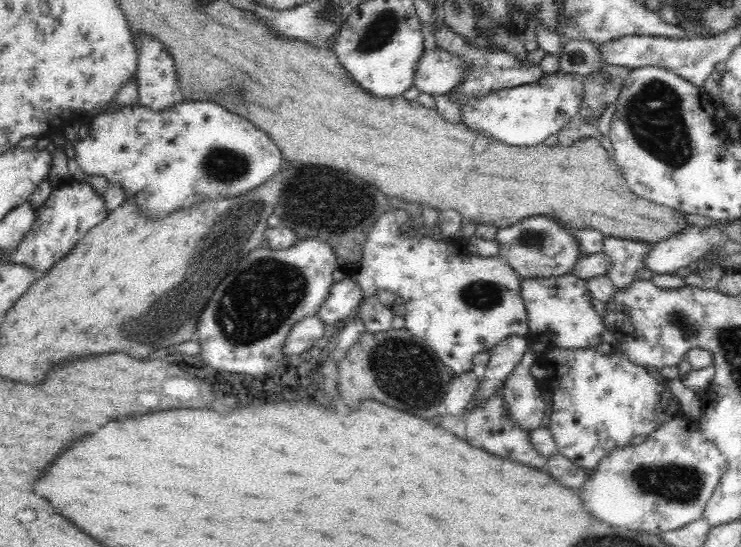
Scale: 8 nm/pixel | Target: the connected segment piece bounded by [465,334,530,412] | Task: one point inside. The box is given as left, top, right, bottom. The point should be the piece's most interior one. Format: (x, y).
(504, 357)

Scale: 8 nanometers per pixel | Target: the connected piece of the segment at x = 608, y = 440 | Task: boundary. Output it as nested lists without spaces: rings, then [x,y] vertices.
[[[595,347],[546,349],[538,357],[538,364],[541,365],[542,368],[544,367],[548,372],[545,376],[546,380],[544,380],[544,382],[546,382],[546,384],[548,384],[548,388],[552,390],[553,411],[552,414],[550,414],[547,426],[554,437],[559,453],[563,454],[566,458],[569,458],[574,464],[576,464],[576,466],[580,466],[591,471],[595,469],[600,464],[600,461],[604,457],[607,457],[608,454],[630,445],[632,438],[636,438],[636,436],[648,436],[651,432],[654,432],[662,422],[666,422],[668,419],[674,419],[675,416],[678,416],[678,405],[674,406],[674,403],[670,401],[670,389],[664,385],[660,385],[659,382],[656,382],[654,378],[650,377],[645,368],[638,366],[634,362],[630,362],[630,360],[628,360],[620,350],[614,350],[610,355],[604,355],[596,351]]]

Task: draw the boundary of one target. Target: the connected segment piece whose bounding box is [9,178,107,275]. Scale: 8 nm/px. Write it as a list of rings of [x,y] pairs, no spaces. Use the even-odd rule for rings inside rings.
[[[66,179],[59,189],[51,192],[48,200],[35,211],[32,230],[19,247],[9,254],[9,262],[30,267],[37,275],[48,272],[65,257],[92,228],[100,225],[107,216],[104,197],[86,182]]]

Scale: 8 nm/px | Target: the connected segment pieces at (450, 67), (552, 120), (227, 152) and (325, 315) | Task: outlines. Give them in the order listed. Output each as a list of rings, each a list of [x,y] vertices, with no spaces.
[[[424,47],[414,68],[412,84],[420,93],[448,95],[464,76],[462,59],[440,47]]]
[[[557,70],[542,74],[536,82],[520,84],[462,104],[462,121],[472,131],[495,138],[508,146],[531,147],[557,135],[579,112],[584,98],[584,76]]]
[[[202,99],[184,100],[183,102],[174,104],[174,106],[163,110],[154,110],[139,104],[132,107],[120,107],[111,112],[106,112],[102,115],[96,115],[96,118],[91,119],[90,126],[92,129],[88,132],[88,136],[81,141],[78,141],[74,148],[76,152],[75,161],[84,173],[90,176],[103,176],[108,182],[108,186],[118,185],[123,190],[124,201],[128,199],[130,203],[134,201],[138,215],[144,219],[163,219],[169,217],[176,211],[185,211],[187,208],[193,207],[204,201],[214,199],[229,199],[239,197],[251,190],[257,189],[263,185],[271,176],[274,176],[280,170],[282,164],[282,154],[280,149],[272,142],[264,132],[257,130],[246,118],[228,111],[219,103],[209,102]]]
[[[352,278],[334,283],[328,298],[319,310],[319,317],[326,325],[335,322],[347,322],[363,303],[365,296],[362,289]]]

